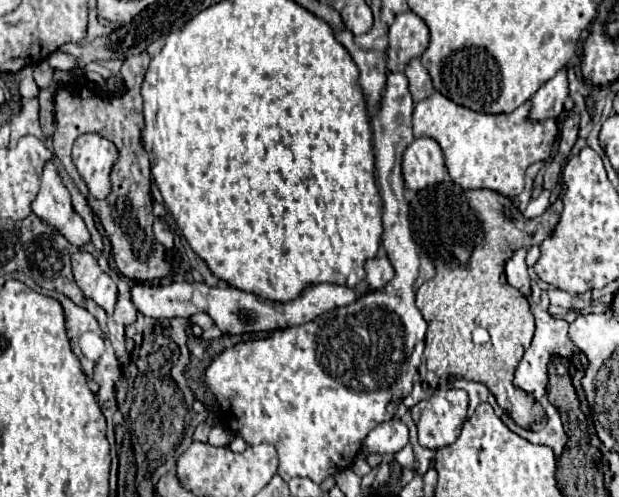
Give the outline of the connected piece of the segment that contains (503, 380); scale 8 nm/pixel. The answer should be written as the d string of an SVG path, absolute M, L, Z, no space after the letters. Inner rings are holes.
M452 181L438 183L430 189L424 189L414 195L410 203L410 227L412 227L412 237L418 243L420 249L426 249L428 257L432 259L436 267L436 275L422 283L420 289L416 291L416 307L420 309L422 317L428 323L426 331L426 382L430 387L438 387L442 383L448 383L452 379L470 379L470 381L480 381L484 383L490 393L496 397L498 405L514 419L516 425L524 429L540 431L546 413L542 405L536 399L512 385L514 371L524 355L524 351L530 347L532 335L534 335L534 317L530 313L528 301L508 285L506 275L504 275L504 263L510 257L510 253L516 247L532 247L540 245L554 229L558 223L560 211L562 211L562 195L564 195L566 185L560 185L560 197L554 205L548 207L540 217L534 219L524 219L524 215L514 207L514 203L490 189L478 189L478 191L462 191L460 185ZM492 227L494 229L494 241L498 245L484 245L482 241L482 229Z

